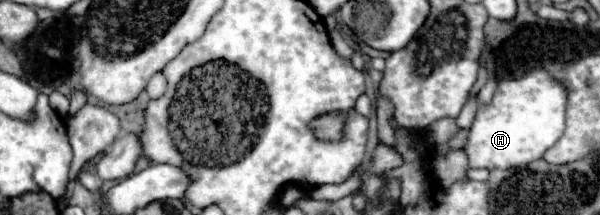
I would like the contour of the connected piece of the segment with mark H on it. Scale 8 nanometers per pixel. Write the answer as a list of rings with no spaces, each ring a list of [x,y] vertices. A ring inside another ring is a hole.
[[[528,70],[522,78],[500,78],[496,92],[486,106],[478,106],[476,118],[468,130],[468,142],[462,148],[468,156],[468,168],[486,168],[486,170],[508,170],[514,166],[524,166],[528,162],[540,160],[544,152],[558,142],[564,134],[564,114],[566,114],[566,88],[550,76],[546,70]]]

